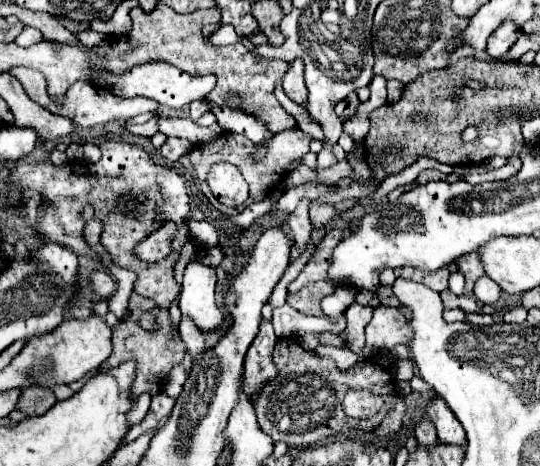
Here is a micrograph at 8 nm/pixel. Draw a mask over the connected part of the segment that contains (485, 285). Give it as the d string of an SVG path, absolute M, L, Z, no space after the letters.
M480 277L478 281L476 281L476 299L478 301L482 301L484 305L496 305L498 303L498 299L500 299L500 287L494 283L494 281L490 281L490 277Z

